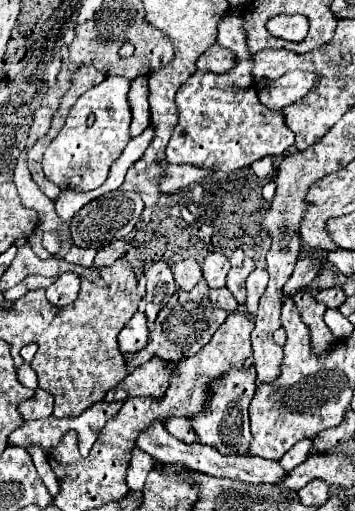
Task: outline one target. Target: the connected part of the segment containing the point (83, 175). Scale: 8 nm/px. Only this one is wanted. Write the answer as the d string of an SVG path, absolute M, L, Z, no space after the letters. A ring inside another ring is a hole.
M109 76L95 88L81 94L75 106L69 110L65 126L61 128L59 136L51 142L51 146L45 150L41 162L45 176L61 190L87 192L99 188L105 182L111 164L121 156L123 148L131 140L131 110L127 102L127 92L129 80L123 80L121 76ZM91 114L95 116L95 122L91 126L85 126L85 118Z

